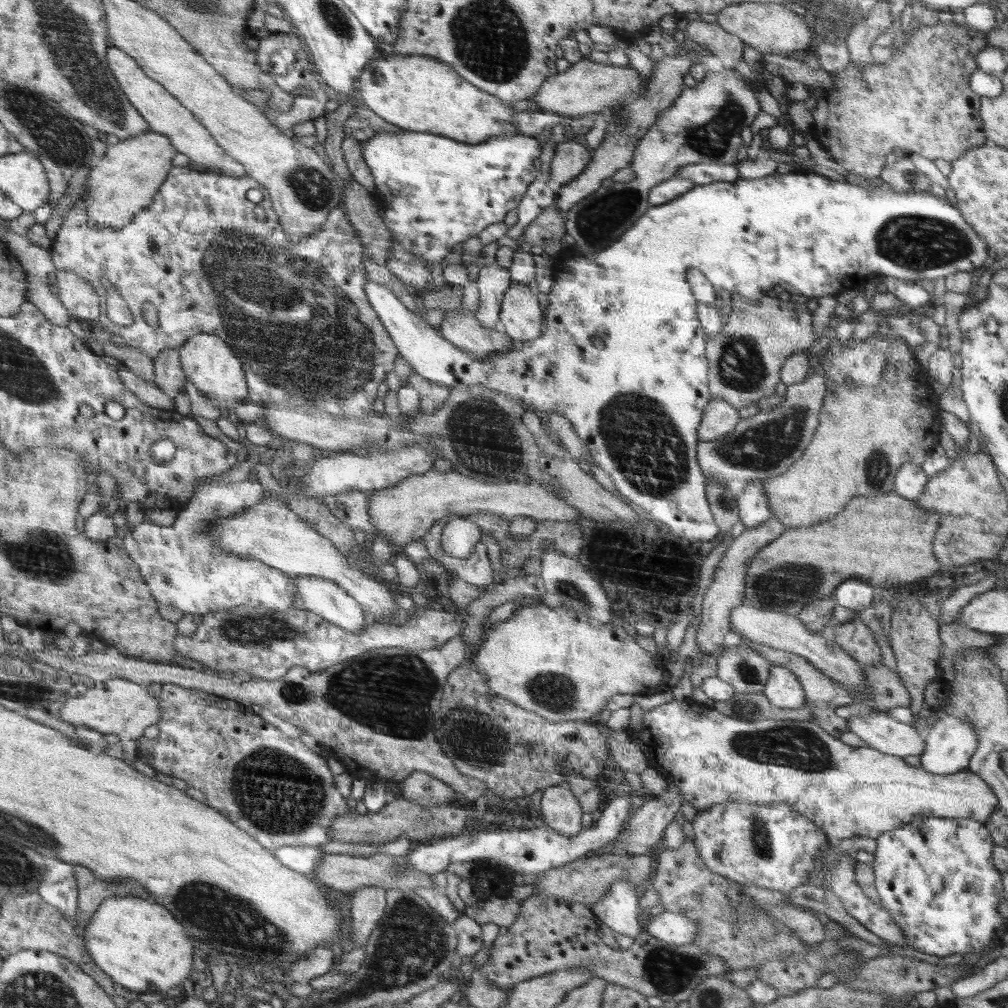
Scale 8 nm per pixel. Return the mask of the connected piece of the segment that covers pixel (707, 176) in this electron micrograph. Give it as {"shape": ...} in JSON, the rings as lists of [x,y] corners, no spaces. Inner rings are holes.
{"shape":[[[696,163],[685,164],[674,173],[676,178],[685,178],[695,186],[718,181],[732,182],[739,178],[737,164]]]}

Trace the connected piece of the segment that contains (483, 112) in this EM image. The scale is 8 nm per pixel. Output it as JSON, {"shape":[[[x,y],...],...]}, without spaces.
{"shape":[[[394,54],[370,60],[360,74],[359,92],[360,99],[372,112],[403,130],[430,132],[468,144],[478,144],[494,137],[518,133],[514,124],[508,122],[514,114],[510,110],[511,104],[508,106],[501,98],[470,84],[452,65],[426,55]]]}

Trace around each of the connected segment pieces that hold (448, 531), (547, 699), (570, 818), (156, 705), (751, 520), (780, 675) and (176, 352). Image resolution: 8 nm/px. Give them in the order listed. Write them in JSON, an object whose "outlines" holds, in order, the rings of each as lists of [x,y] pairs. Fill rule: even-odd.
{"outlines":[[[[470,518],[447,519],[442,525],[441,545],[450,556],[466,558],[480,542],[481,533],[481,528]]],[[[540,601],[537,606],[518,607],[507,622],[491,624],[488,627],[483,642],[479,644],[478,649],[476,649],[473,654],[470,654],[468,663],[476,669],[479,676],[484,678],[485,683],[489,685],[489,688],[494,694],[506,697],[506,700],[511,700],[514,704],[521,705],[522,708],[537,713],[537,715],[541,716],[544,720],[553,722],[576,720],[595,722],[605,717],[607,702],[610,698],[616,696],[616,694],[656,694],[656,692],[660,692],[661,690],[666,691],[671,688],[662,680],[662,674],[664,674],[664,672],[658,668],[658,664],[654,662],[652,655],[648,654],[648,651],[642,650],[642,648],[634,642],[634,638],[630,638],[630,636],[626,634],[626,631],[620,624],[618,626],[612,626],[610,622],[600,622],[581,612],[569,609],[564,605],[563,607],[550,607],[545,605],[542,601]]],[[[564,785],[543,788],[540,806],[544,815],[541,822],[556,832],[574,836],[582,830],[578,800],[570,790],[564,790]]],[[[123,678],[97,682],[78,696],[67,697],[59,710],[61,722],[72,726],[86,726],[102,734],[117,734],[128,758],[137,756],[137,740],[143,736],[146,728],[158,724],[161,715],[161,704],[157,697],[150,693],[147,685],[136,684]]],[[[752,481],[737,497],[738,516],[746,529],[764,524],[770,519],[772,512],[768,504],[769,498],[764,492],[762,481]]],[[[771,667],[763,693],[774,706],[780,708],[798,708],[806,702],[798,677],[786,667]]],[[[166,348],[153,361],[155,371],[152,382],[174,400],[175,396],[184,392],[184,383],[188,379],[181,367],[180,348]]]]}

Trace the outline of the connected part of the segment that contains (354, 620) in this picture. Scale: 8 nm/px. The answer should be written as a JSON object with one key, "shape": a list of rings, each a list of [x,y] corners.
{"shape":[[[300,576],[296,579],[296,591],[304,608],[318,613],[323,619],[340,628],[359,633],[366,625],[360,603],[352,598],[336,582],[318,576]]]}

